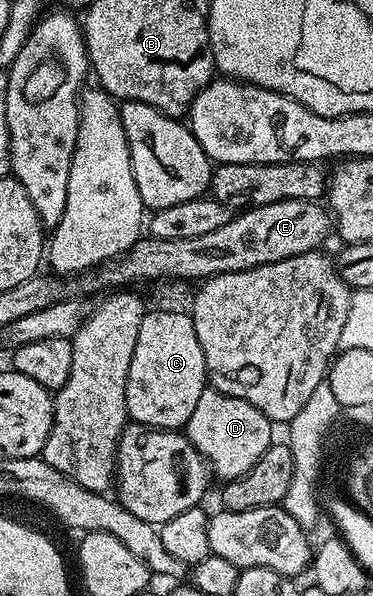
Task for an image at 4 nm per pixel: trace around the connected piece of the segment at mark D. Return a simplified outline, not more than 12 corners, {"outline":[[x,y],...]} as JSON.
{"outline":[[207,388],[184,433],[215,479],[244,476],[275,427]]}

